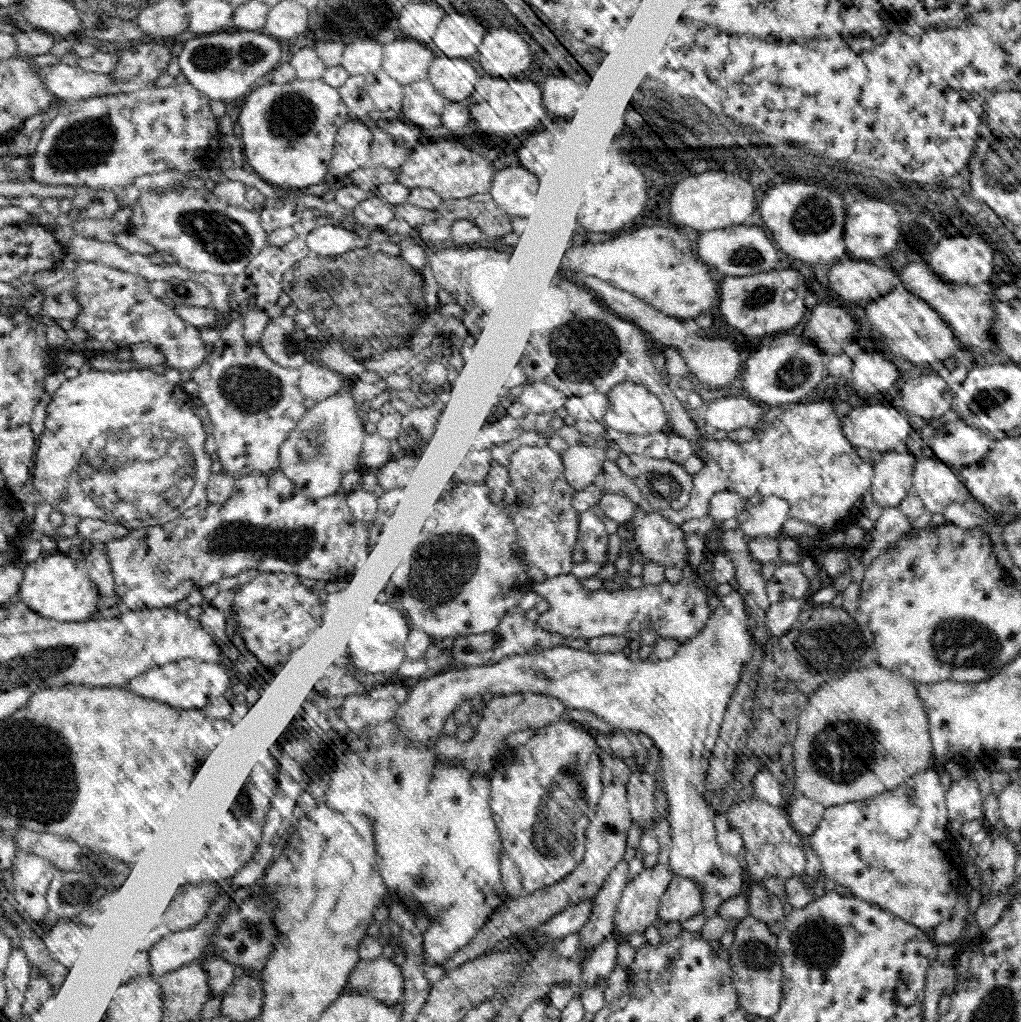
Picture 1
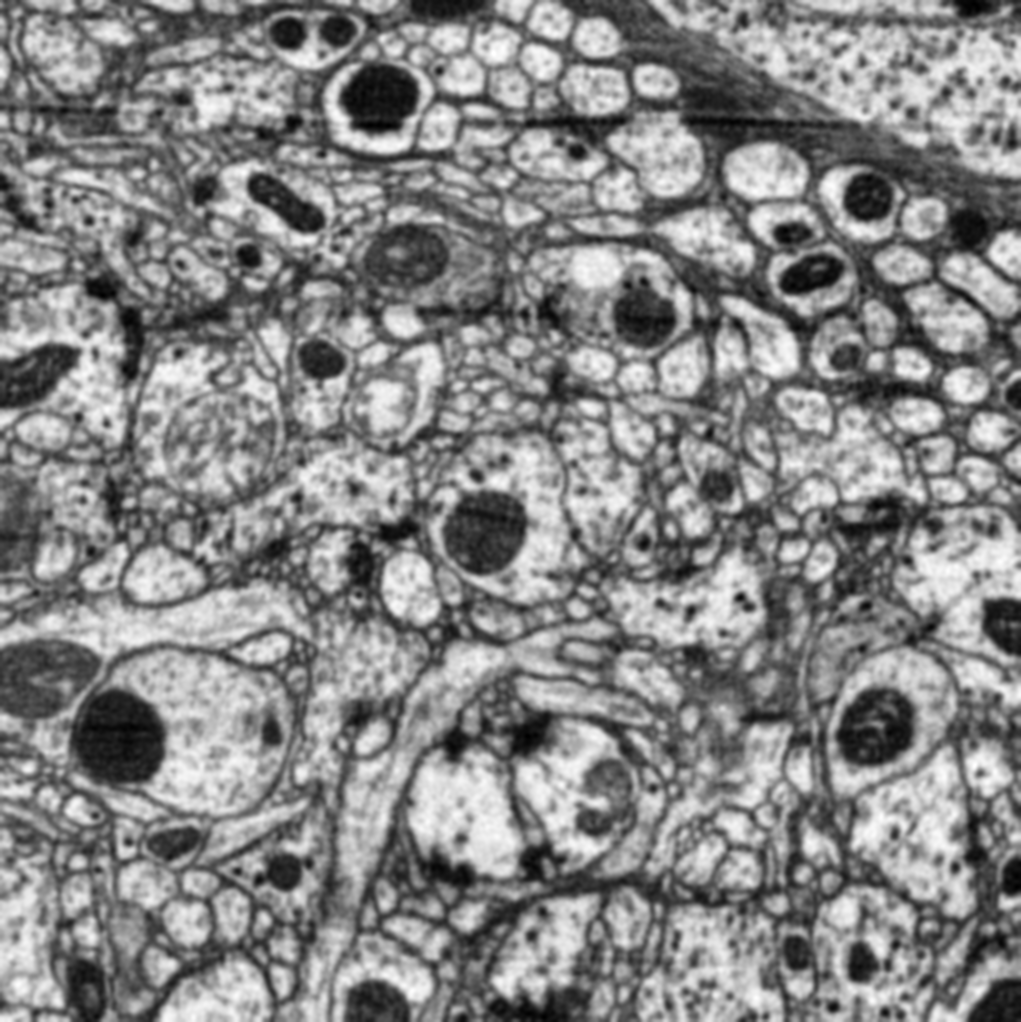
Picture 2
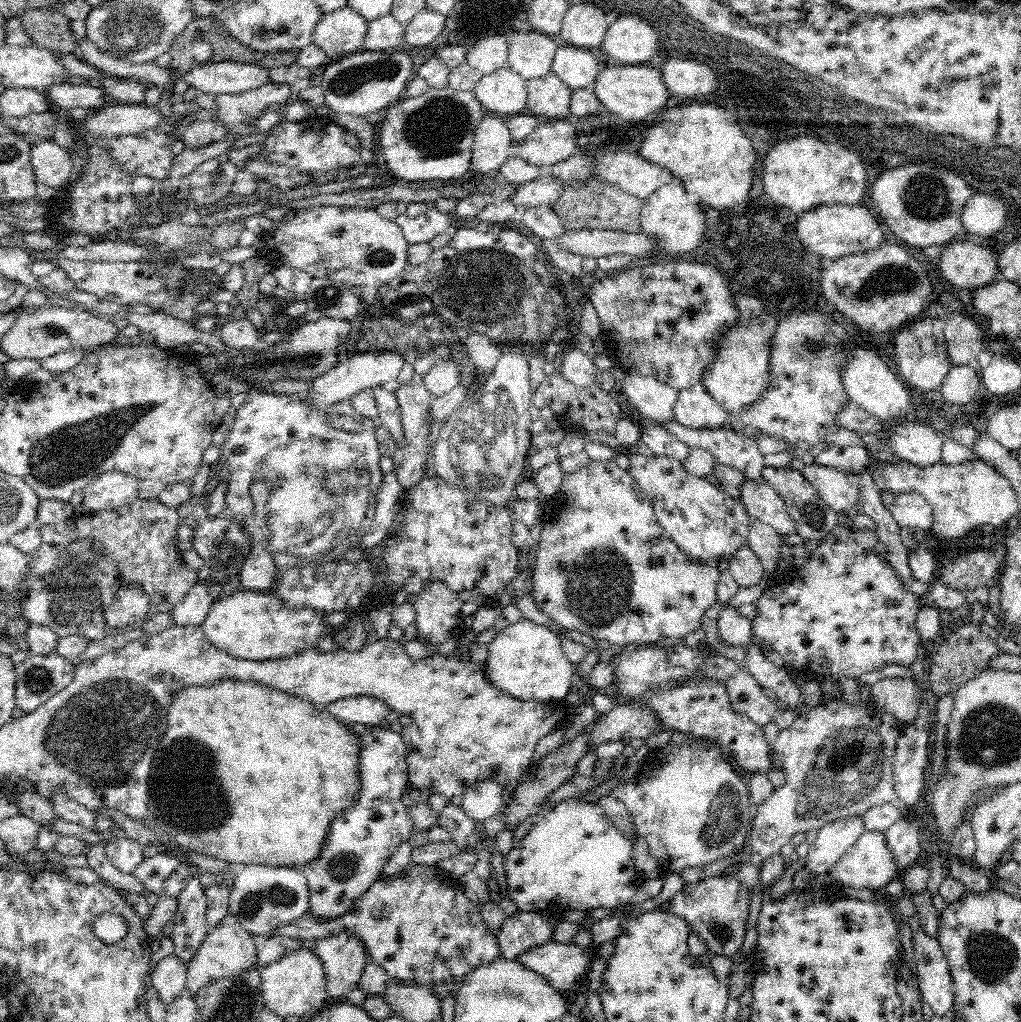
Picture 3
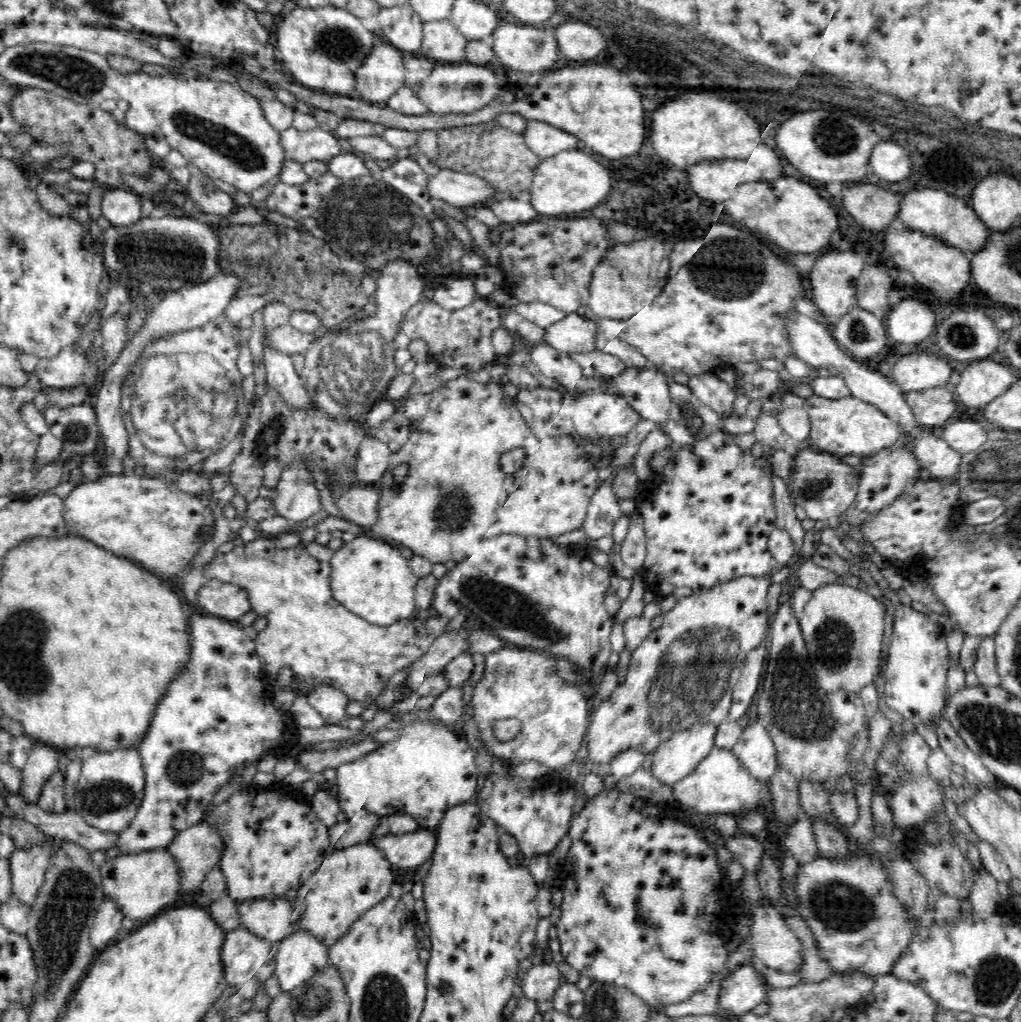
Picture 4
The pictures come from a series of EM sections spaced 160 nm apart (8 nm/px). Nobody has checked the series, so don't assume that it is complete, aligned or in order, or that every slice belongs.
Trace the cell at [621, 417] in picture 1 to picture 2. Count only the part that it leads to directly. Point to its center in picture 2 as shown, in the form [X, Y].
[687, 371]

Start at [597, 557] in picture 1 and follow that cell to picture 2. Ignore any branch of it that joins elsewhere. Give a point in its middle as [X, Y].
[640, 545]

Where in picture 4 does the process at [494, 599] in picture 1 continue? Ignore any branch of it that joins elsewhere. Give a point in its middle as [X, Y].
[455, 505]

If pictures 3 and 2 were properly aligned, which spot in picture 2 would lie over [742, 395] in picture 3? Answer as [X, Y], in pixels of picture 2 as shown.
[678, 356]

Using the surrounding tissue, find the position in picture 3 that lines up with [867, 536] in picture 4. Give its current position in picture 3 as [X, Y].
[1016, 604]

